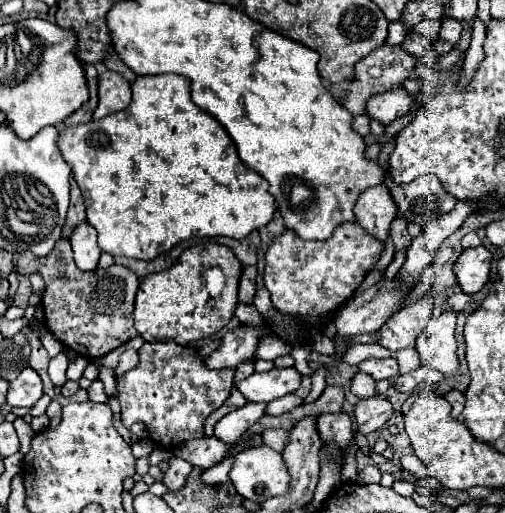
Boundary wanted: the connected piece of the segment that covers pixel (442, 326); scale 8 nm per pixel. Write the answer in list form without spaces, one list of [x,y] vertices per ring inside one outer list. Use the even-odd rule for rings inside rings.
[[[446,311],[418,335],[416,349],[422,365],[428,365],[444,375],[454,375],[458,371],[456,359],[456,313]]]

